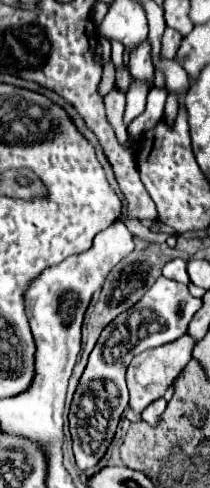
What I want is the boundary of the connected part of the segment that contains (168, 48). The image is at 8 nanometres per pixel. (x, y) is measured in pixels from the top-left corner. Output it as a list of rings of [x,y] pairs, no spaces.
[[[166,29],[166,33],[162,35],[162,49],[160,49],[160,55],[164,59],[174,59],[176,57],[176,51],[180,47],[180,41],[182,41],[182,35],[176,33],[174,29]]]

